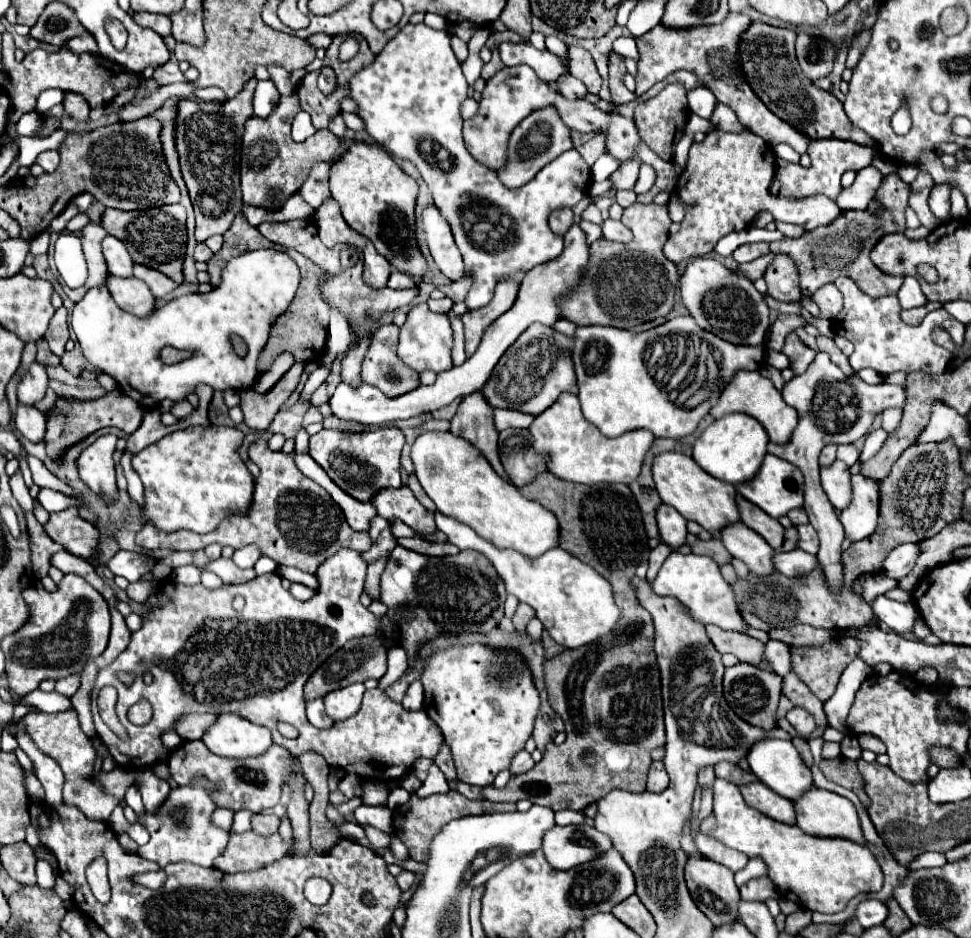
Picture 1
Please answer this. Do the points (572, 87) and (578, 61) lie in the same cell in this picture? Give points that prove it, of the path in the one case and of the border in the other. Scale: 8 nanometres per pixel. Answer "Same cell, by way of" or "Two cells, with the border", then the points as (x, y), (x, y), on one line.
Two cells, with the border (567, 72), (571, 74), (571, 76), (574, 76), (575, 78), (581, 80), (581, 82), (585, 84), (585, 86), (587, 87), (588, 93)

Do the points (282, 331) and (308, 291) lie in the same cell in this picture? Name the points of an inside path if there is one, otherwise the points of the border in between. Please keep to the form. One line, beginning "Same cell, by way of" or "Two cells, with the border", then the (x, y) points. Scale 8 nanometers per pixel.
Same cell, by way of (283, 331)

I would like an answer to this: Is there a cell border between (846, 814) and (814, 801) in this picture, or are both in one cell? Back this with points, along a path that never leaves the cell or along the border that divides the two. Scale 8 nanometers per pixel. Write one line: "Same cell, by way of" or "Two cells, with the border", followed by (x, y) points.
Same cell, by way of (831, 807)

